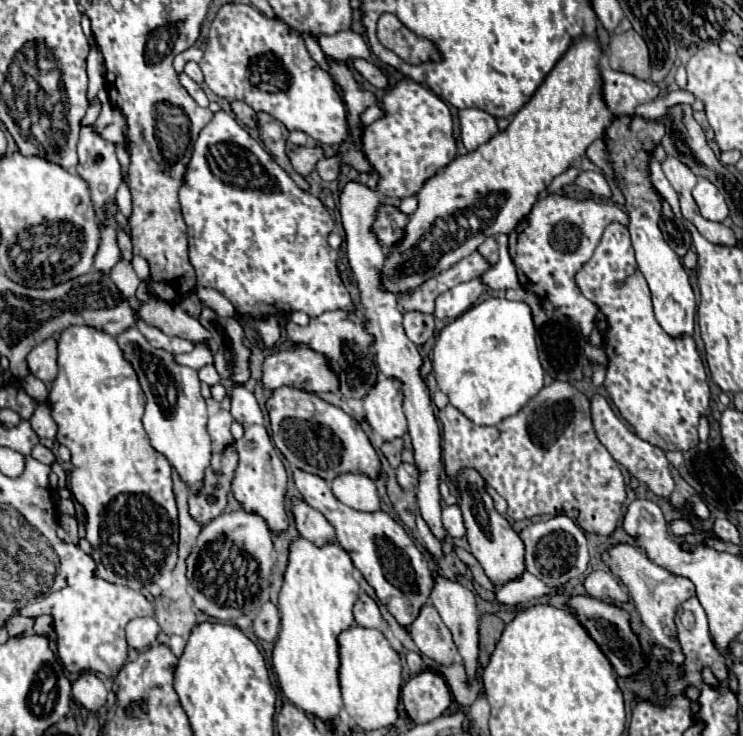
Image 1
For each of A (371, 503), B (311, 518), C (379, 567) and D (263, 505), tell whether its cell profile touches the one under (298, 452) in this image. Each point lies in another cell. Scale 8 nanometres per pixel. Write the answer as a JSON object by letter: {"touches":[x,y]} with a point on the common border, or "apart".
{"A":{"touches":[354,473]},"B":"apart","C":{"touches":[312,473]},"D":{"touches":[272,441]}}

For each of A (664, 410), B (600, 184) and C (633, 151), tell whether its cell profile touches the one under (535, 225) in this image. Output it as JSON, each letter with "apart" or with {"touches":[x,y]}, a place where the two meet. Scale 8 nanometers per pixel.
{"A":{"touches":[589,259]},"B":{"touches":[600,197]},"C":{"touches":[626,213]}}

